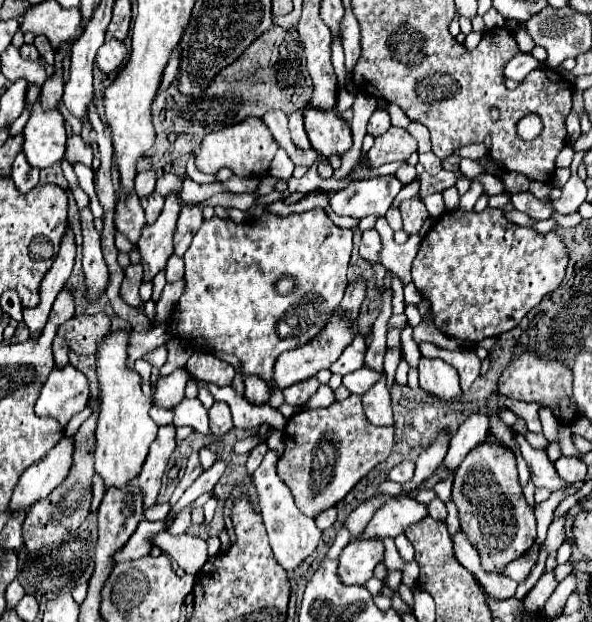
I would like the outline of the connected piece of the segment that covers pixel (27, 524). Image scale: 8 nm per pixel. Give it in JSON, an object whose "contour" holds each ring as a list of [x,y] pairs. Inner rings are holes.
{"contour":[[[93,405],[93,415],[75,433],[75,455],[67,479],[55,487],[45,499],[37,501],[25,521],[23,521],[23,543],[27,551],[37,551],[43,545],[61,541],[69,531],[75,531],[91,509],[91,477],[93,477],[93,447],[95,447],[95,427],[97,427],[97,405]]]}

